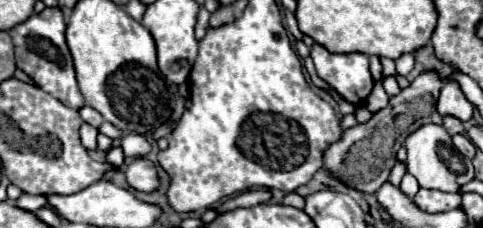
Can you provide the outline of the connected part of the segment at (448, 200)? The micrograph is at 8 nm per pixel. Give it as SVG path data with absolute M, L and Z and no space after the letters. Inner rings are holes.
M419 188L419 192L413 196L413 204L425 212L449 212L461 206L461 194Z

